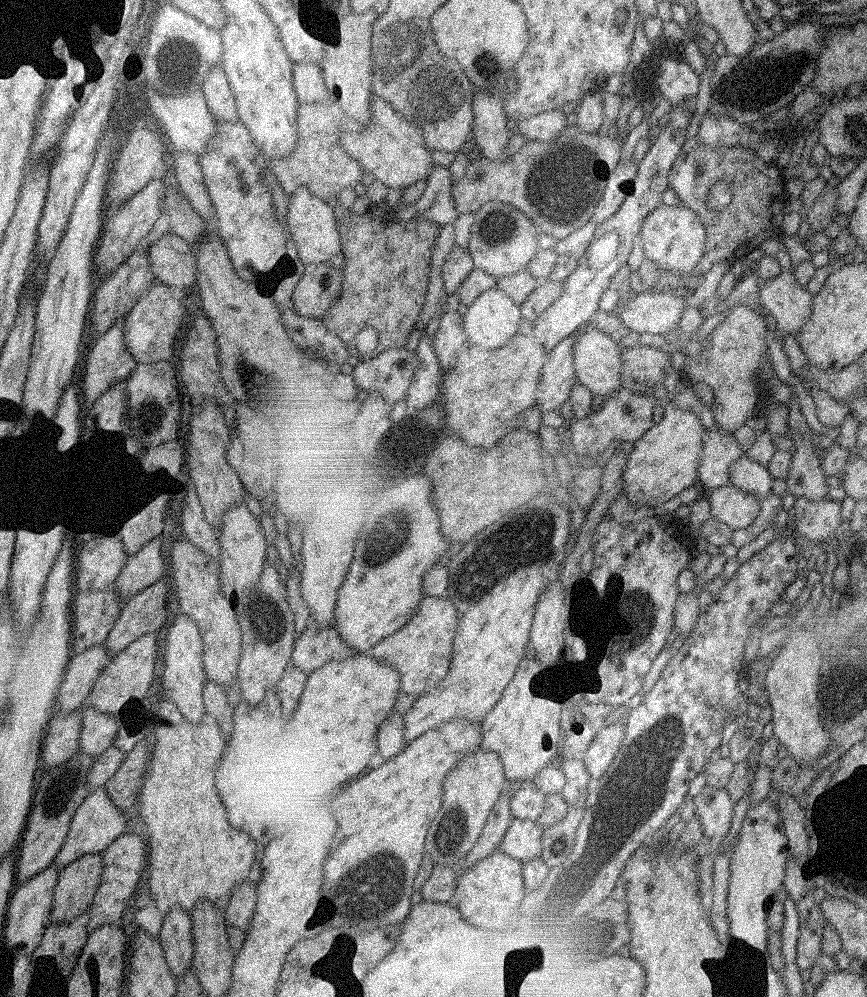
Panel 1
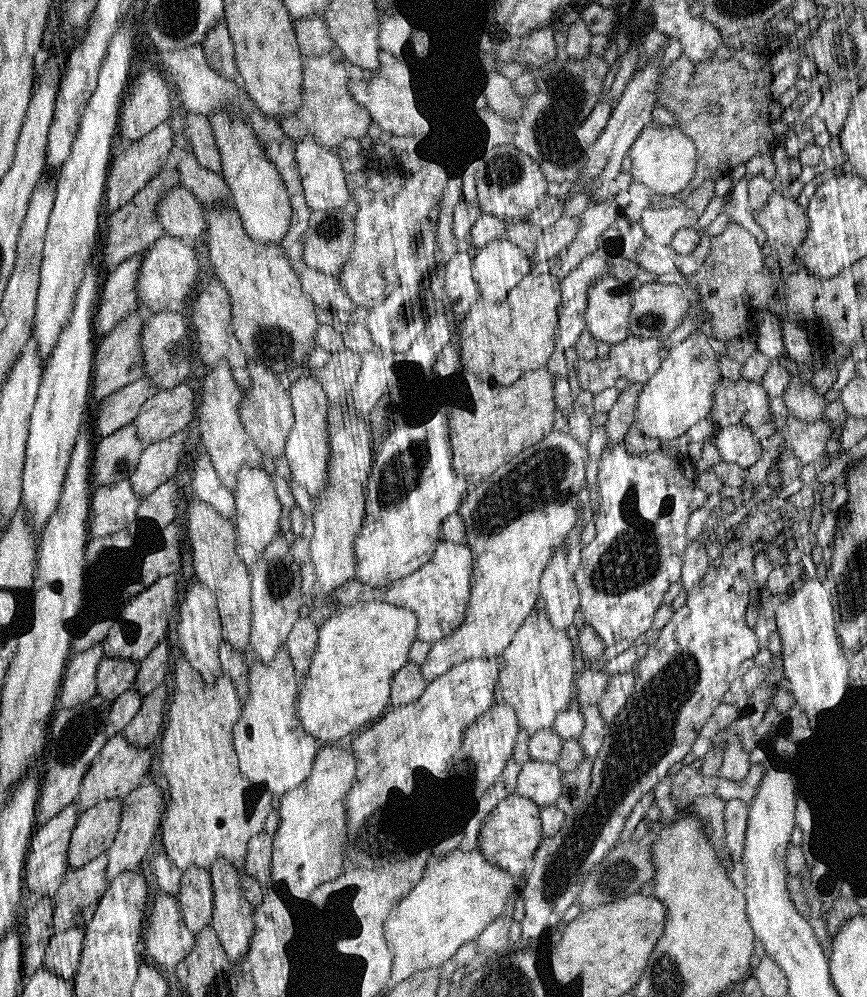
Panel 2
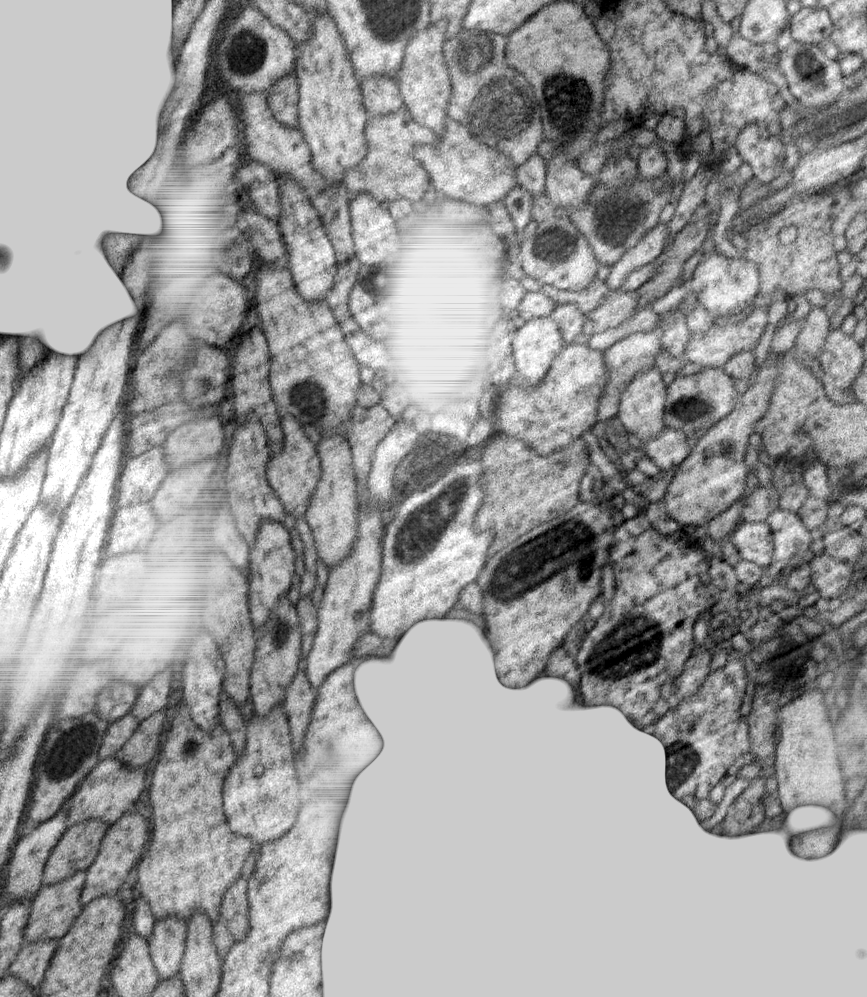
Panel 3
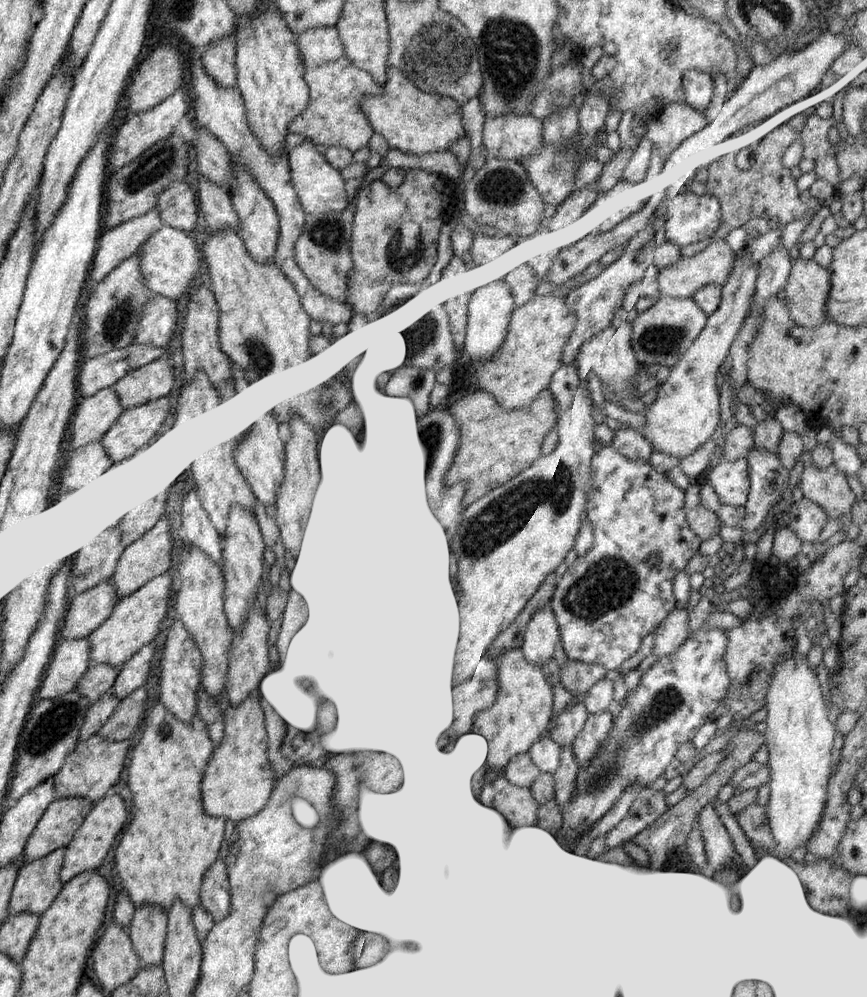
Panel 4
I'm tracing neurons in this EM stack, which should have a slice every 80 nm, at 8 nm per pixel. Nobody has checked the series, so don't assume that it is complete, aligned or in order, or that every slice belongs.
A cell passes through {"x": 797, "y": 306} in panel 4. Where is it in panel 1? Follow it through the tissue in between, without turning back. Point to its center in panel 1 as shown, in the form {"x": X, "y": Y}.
{"x": 786, "y": 299}

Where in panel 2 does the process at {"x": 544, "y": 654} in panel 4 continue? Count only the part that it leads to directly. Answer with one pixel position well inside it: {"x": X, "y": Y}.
{"x": 559, "y": 587}

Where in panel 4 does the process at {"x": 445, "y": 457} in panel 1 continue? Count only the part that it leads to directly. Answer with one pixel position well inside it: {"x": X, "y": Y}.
{"x": 495, "y": 446}

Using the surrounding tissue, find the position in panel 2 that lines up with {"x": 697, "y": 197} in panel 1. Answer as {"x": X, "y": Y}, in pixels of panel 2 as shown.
{"x": 683, "y": 113}

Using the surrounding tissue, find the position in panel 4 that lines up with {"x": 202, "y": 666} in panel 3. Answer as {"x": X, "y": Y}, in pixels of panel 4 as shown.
{"x": 173, "y": 648}

